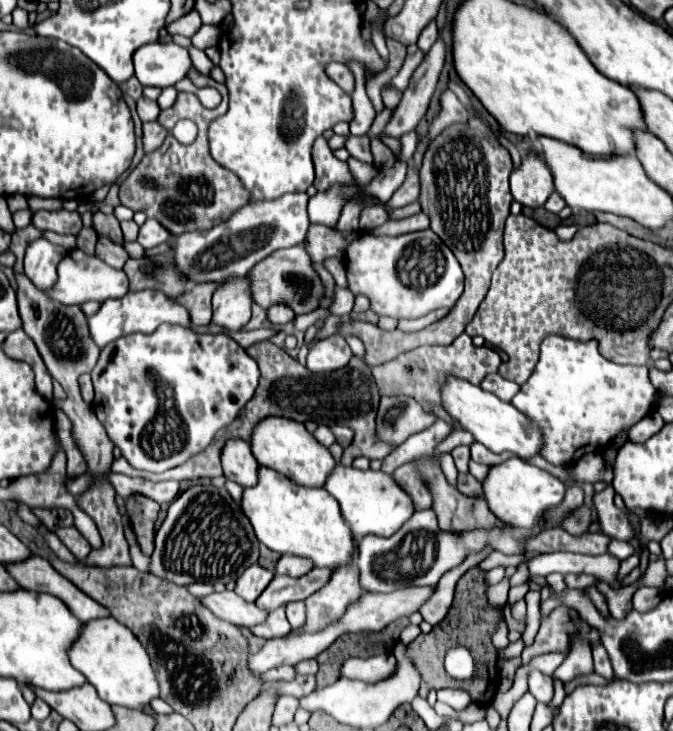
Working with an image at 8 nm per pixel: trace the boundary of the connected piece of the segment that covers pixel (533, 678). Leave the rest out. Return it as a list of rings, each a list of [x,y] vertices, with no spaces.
[[[534,670],[530,676],[528,676],[528,690],[530,694],[542,702],[542,704],[550,704],[552,696],[554,696],[554,688],[552,688],[552,678]]]

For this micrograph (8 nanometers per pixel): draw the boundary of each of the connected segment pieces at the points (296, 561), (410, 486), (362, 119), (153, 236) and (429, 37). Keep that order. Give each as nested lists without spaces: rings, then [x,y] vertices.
[[[282,556],[276,564],[276,574],[286,574],[292,578],[300,578],[304,576],[308,570],[312,570],[314,564],[308,558],[300,558],[300,556]]]
[[[412,462],[394,470],[392,476],[400,484],[400,488],[404,488],[404,492],[408,492],[412,496],[412,502],[416,504],[416,510],[424,510],[424,508],[432,506],[432,496],[430,496],[426,484],[422,482],[422,478],[418,476],[418,472],[414,470]]]
[[[358,62],[350,64],[350,70],[354,74],[355,88],[351,95],[354,118],[349,123],[350,133],[354,136],[364,136],[372,126],[376,112],[365,90],[365,68]]]
[[[148,218],[142,226],[140,226],[140,234],[138,234],[138,242],[144,246],[144,248],[154,248],[166,240],[172,240],[172,232],[168,232],[158,220],[152,220]]]
[[[430,22],[428,24],[428,28],[424,28],[424,32],[420,34],[420,38],[418,38],[418,50],[422,50],[424,52],[424,56],[428,54],[428,50],[430,50],[430,46],[436,42],[438,39],[438,28],[436,22]]]

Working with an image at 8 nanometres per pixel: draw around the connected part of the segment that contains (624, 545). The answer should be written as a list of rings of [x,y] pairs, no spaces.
[[[612,538],[610,546],[608,546],[608,552],[610,552],[612,556],[616,556],[616,558],[624,560],[624,558],[628,558],[628,556],[632,556],[632,554],[634,554],[634,546],[632,546],[630,542],[622,542],[622,540]]]

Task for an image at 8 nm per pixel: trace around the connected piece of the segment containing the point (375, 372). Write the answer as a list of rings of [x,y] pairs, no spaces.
[[[468,334],[458,336],[458,340],[454,340],[448,346],[420,346],[414,348],[410,352],[404,352],[400,356],[396,356],[390,362],[384,362],[380,366],[372,368],[372,376],[378,384],[378,390],[382,396],[412,396],[416,398],[424,410],[430,412],[430,404],[440,406],[440,382],[448,376],[454,374],[458,378],[464,376],[464,380],[472,382],[472,384],[480,384],[484,380],[484,376],[498,372],[500,366],[500,354],[488,346],[474,346],[472,338]]]

